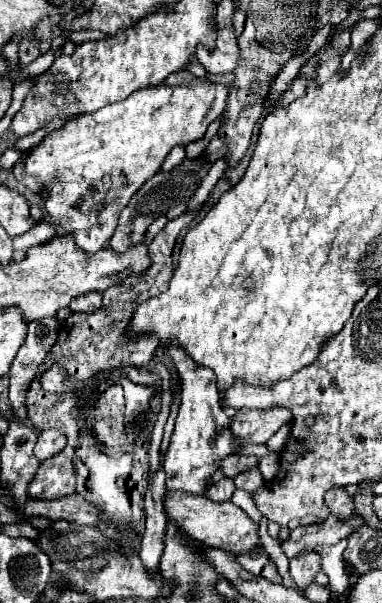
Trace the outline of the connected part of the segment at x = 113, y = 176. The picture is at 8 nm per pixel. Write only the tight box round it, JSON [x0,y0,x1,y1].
[25,78,227,254]

